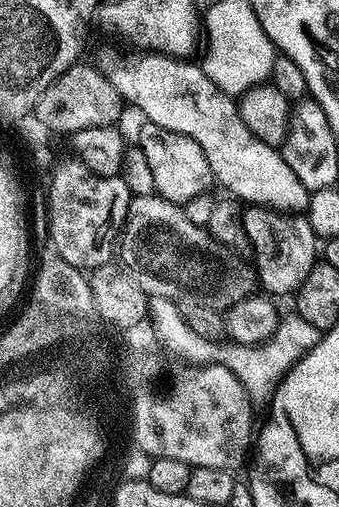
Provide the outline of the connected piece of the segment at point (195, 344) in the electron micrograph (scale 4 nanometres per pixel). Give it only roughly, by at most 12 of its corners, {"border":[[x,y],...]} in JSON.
{"border":[[149,298],[152,336],[186,362],[223,364],[257,405],[323,334],[278,318],[261,343],[205,339],[174,300]]}

